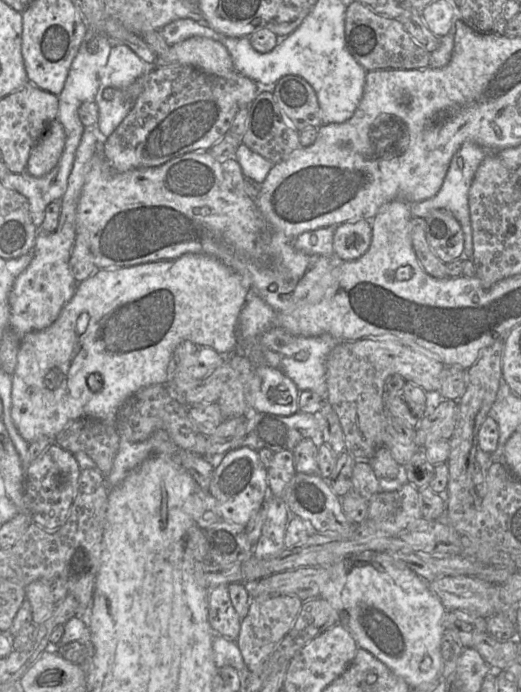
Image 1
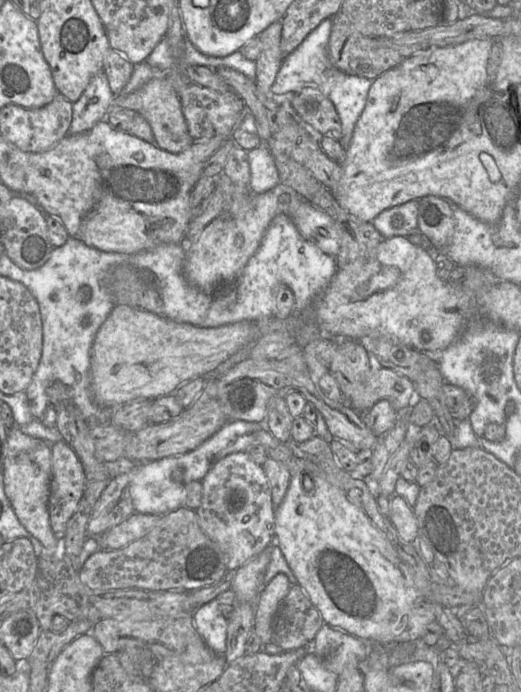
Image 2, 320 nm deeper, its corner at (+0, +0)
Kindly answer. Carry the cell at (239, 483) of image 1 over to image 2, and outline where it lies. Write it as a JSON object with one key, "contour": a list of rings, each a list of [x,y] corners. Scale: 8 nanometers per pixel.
{"contour":[[[247,452],[218,460],[202,479],[202,502],[196,509],[202,531],[221,549],[229,572],[275,543],[275,513],[271,486],[263,468]]]}

